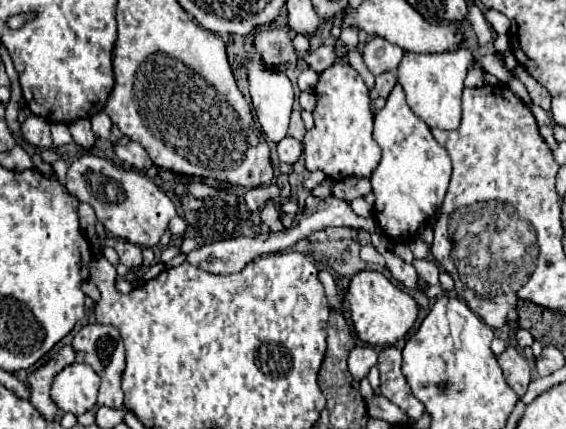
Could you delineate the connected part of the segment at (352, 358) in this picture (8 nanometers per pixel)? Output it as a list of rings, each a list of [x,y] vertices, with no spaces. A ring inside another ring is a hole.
[[[359,345],[349,353],[349,373],[353,375],[353,379],[361,381],[363,377],[367,377],[369,369],[377,363],[377,351],[369,345]]]

